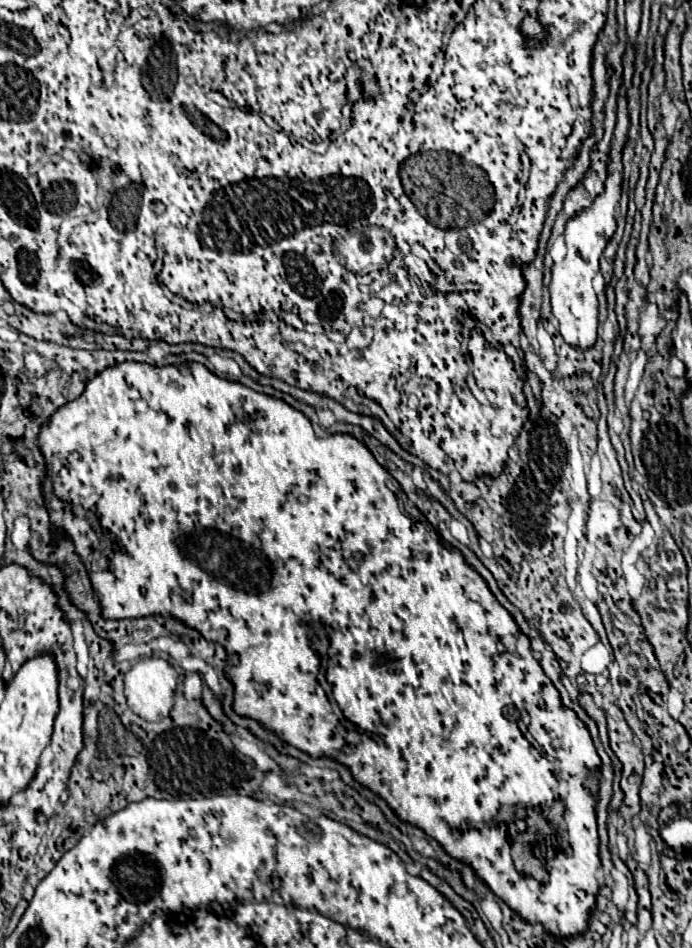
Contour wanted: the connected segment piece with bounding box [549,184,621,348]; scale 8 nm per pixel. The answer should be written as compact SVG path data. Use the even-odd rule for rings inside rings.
M615 184L611 190L603 190L589 208L571 216L565 224L567 256L561 264L551 268L549 292L553 316L559 320L559 332L571 346L589 348L597 338L597 296L591 280L599 272L599 256L615 232L615 208L619 196L619 184Z

